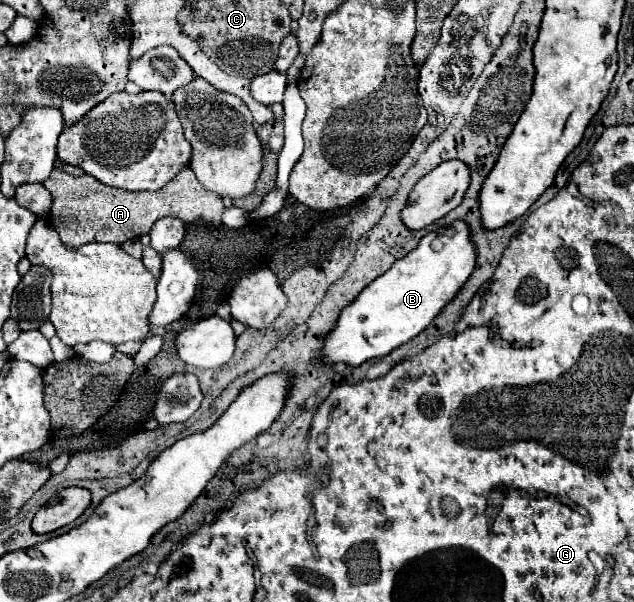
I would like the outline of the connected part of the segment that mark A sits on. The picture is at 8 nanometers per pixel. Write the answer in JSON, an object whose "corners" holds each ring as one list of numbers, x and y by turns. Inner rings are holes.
{"corners":[[53,168,51,176,43,182,43,186,53,196,53,208,49,214,49,222,61,236,61,242,69,248,79,248,87,242,113,242,125,244,127,240,137,240,149,234,151,226,163,216,175,216,183,222,205,222,211,226,221,226,223,216,223,200,205,190,197,180,191,168,181,170,169,184,155,192,129,192,121,188,111,188,93,176,69,176,59,168]]}

